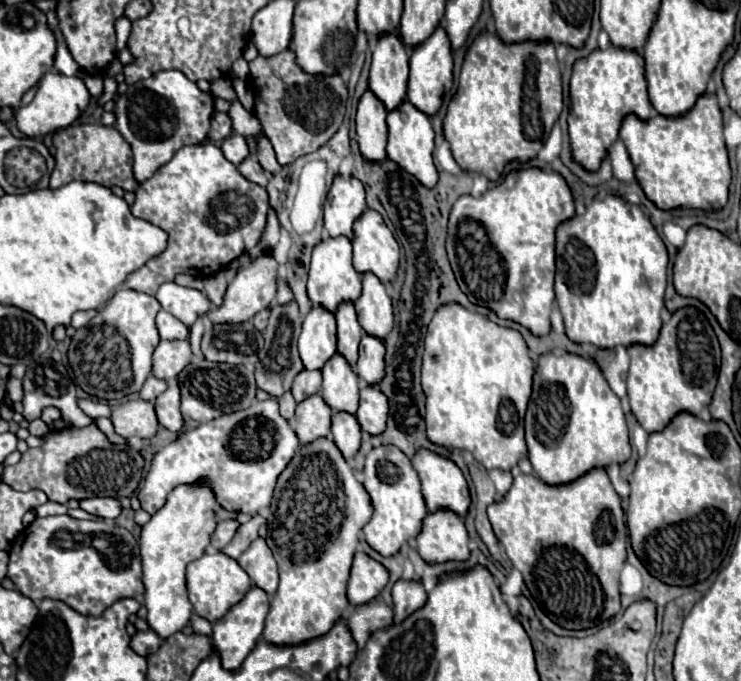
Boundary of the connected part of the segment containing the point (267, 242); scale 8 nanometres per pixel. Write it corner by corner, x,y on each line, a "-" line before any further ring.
270,210
266,230
264,230
260,242
250,250
248,258
254,260
254,258
260,258
260,256
264,256
264,254
268,254
268,252
274,252
274,248
276,248
276,244
278,244
278,238
280,238
280,224
278,224
276,212

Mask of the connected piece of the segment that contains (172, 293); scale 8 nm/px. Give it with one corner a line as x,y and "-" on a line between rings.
176,282
162,284
156,292
156,300
166,312
176,316
186,326
192,326
198,316
204,316
210,310
210,300
204,292
182,288

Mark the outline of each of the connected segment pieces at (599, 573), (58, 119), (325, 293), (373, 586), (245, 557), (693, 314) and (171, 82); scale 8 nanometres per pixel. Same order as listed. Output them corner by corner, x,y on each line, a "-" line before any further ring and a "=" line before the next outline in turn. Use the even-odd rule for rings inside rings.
592,468
568,484
546,484
538,476
518,474
508,494
488,506
488,518
510,562
522,572
532,598
556,624
584,630
600,626
620,610
618,578
626,562
626,526
620,496
612,488
604,468
=
46,72
40,78
34,100
28,106
22,106
16,110
18,130
30,138
46,136
52,130
66,128
72,122
76,122
78,116
86,110
88,102
90,102
90,94
88,94
88,90
80,78
70,78
70,76
64,76
58,72
=
346,236
324,238
312,248
312,262
308,272
308,296
312,304
326,306
326,310
334,312
342,300
354,300
362,292
360,274
352,266
350,258
350,240
=
364,552
354,554
348,580
348,600
358,606
358,602
368,602
376,598
388,582
388,570
=
258,536
246,548
246,552
242,552
238,564
244,568
244,572
250,576
250,580
256,586
266,590
268,594
274,594
274,590
278,588
278,568
272,550
268,548
264,538
=
684,306
664,322
660,336
654,344
630,344
630,370
628,370
628,396
638,422
646,432
662,430
678,410
700,414
710,404
716,382
718,364
722,358
718,336
710,324
710,314
698,306
=
162,70
146,80
128,86
126,94
116,96
114,128
124,136
134,156
134,176
138,182
150,178
158,168
168,164
176,150
188,144
200,144
210,130
214,112
212,96
198,90
180,70

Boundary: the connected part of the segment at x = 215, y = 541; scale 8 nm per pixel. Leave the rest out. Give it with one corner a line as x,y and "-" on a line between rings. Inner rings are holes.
218,520
216,530
210,536
210,546
214,546
216,550
224,550
224,546
230,542
230,538
234,538
236,528
238,528
236,520

